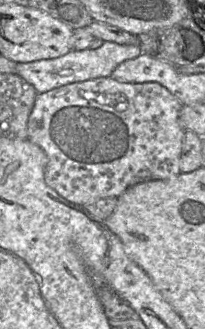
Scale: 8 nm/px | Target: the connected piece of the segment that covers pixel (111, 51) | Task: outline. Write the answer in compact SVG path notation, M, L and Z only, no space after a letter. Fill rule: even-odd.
M104 41L97 49L71 50L69 53L53 59L43 59L28 63L17 63L16 74L31 84L38 94L76 82L110 77L122 62L134 59L142 54L140 45L121 45Z

